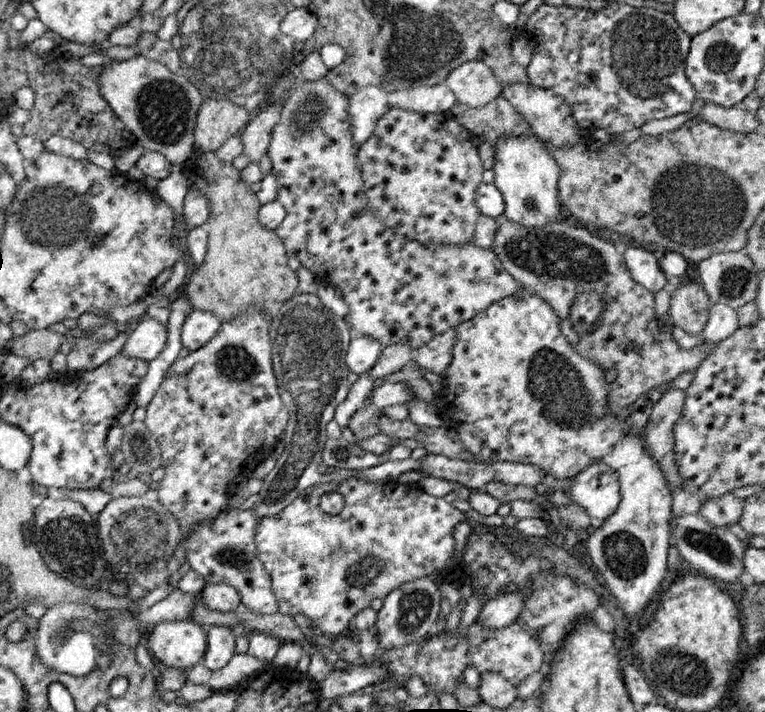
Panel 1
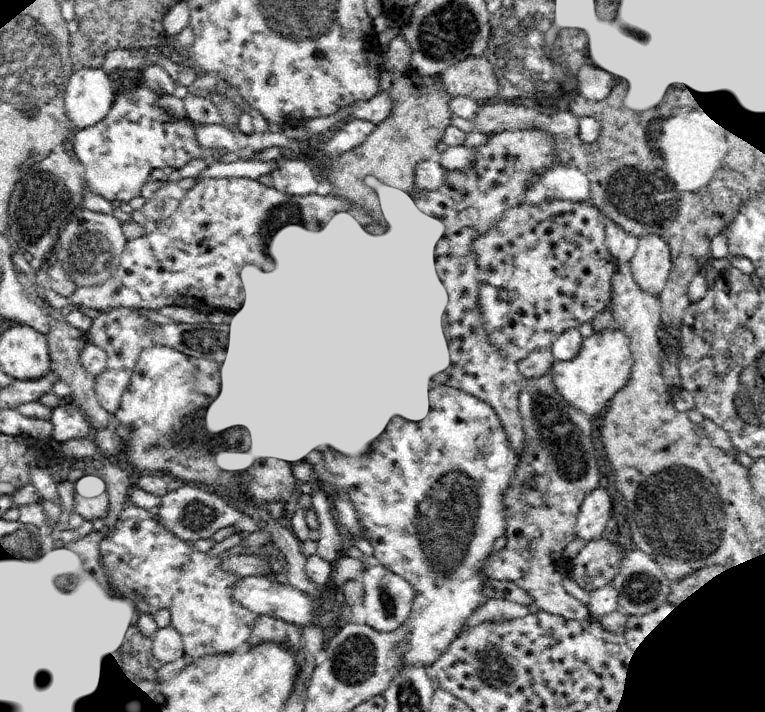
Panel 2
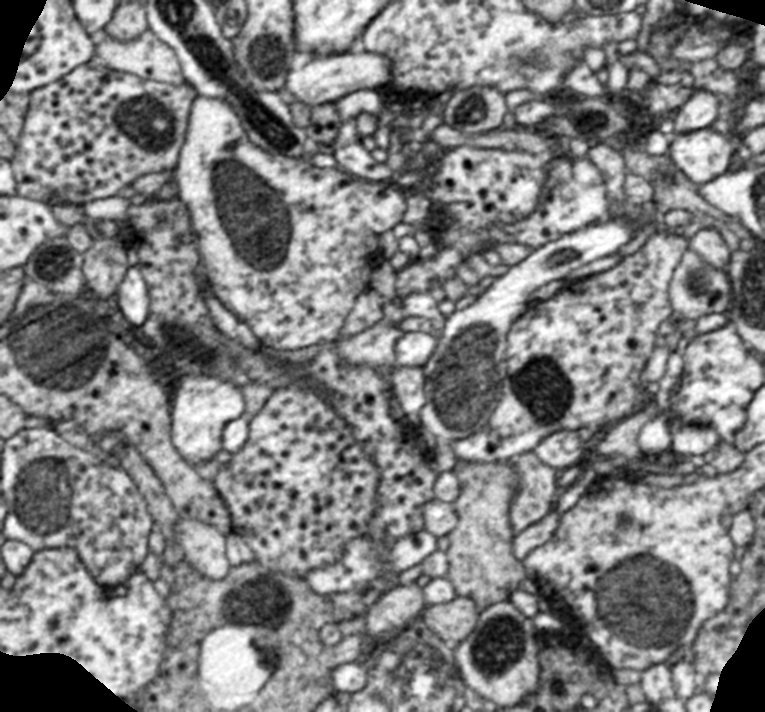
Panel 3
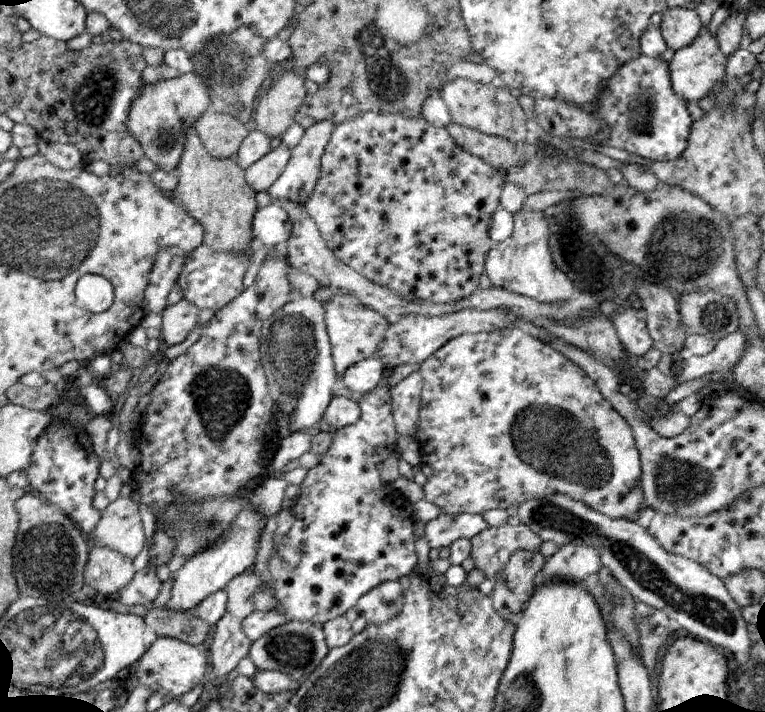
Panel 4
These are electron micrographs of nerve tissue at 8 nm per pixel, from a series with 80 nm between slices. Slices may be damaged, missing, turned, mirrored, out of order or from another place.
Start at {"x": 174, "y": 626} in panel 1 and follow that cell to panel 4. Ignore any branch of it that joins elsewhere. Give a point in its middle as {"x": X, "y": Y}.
{"x": 171, "y": 667}

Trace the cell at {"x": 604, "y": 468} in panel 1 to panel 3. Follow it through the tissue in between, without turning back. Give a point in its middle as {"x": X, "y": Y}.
{"x": 179, "y": 13}

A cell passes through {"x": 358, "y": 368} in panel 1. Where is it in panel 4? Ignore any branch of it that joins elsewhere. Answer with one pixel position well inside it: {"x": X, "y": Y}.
{"x": 362, "y": 378}

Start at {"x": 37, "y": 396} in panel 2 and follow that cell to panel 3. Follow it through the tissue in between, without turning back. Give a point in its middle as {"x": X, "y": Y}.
{"x": 699, "y": 110}

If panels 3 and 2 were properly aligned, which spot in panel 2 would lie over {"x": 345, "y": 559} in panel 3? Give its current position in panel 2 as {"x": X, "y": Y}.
{"x": 535, "y": 184}

